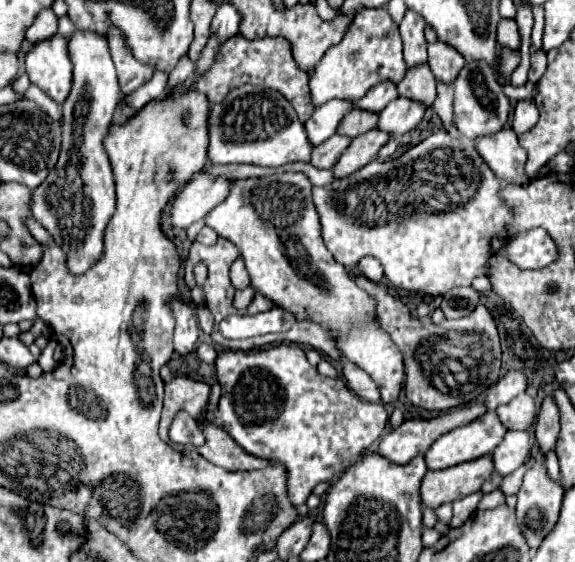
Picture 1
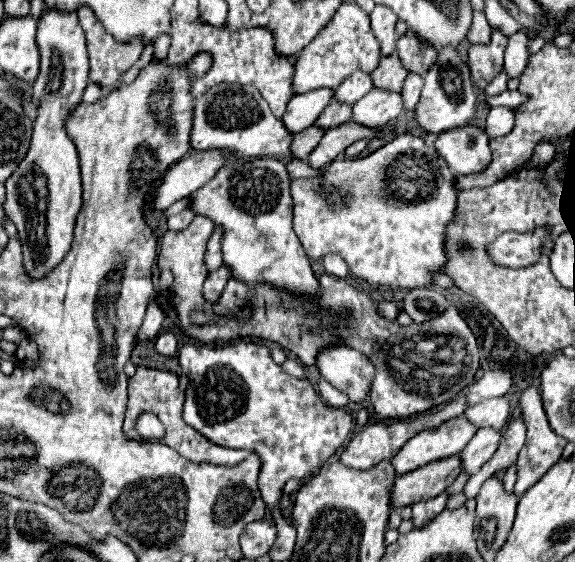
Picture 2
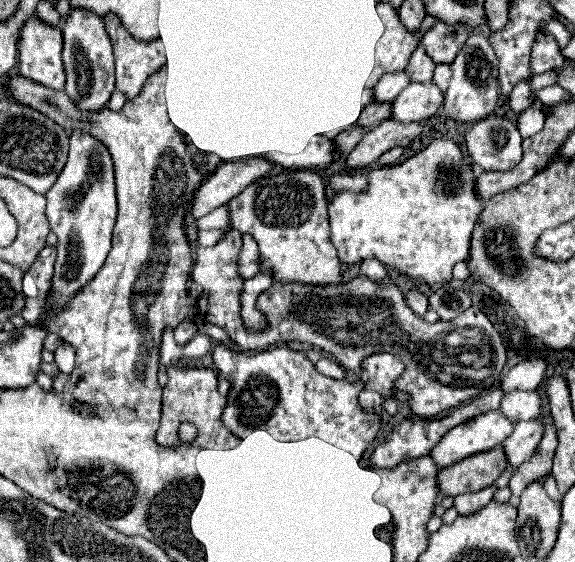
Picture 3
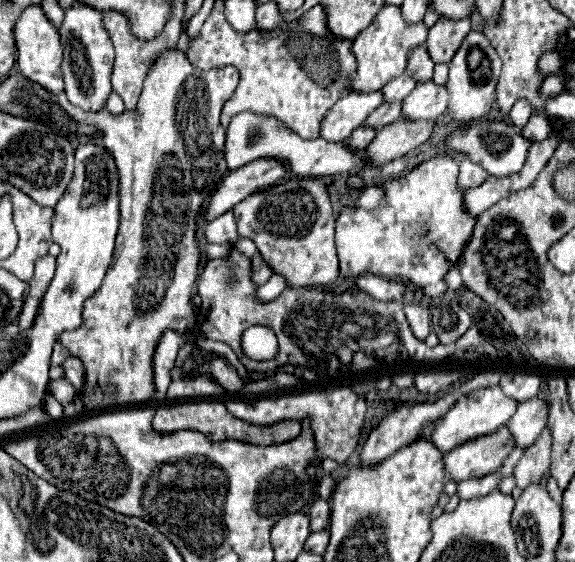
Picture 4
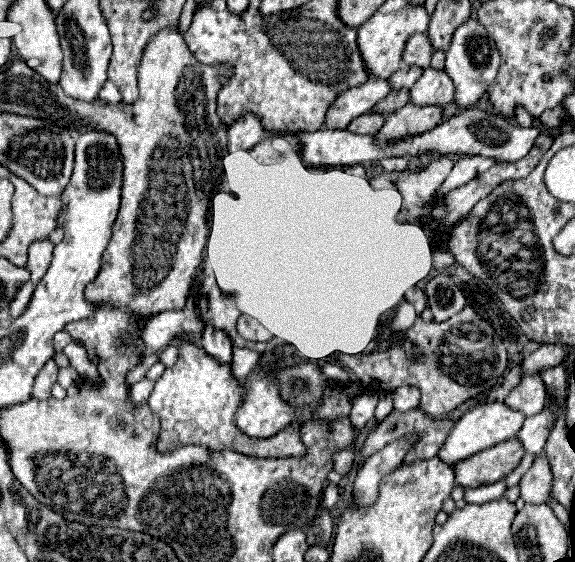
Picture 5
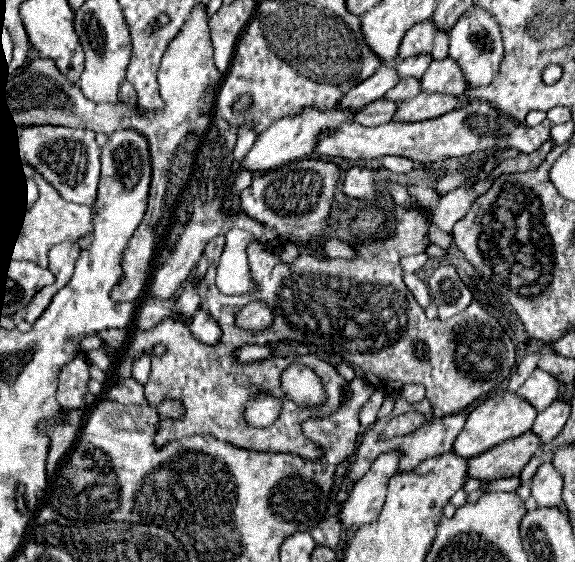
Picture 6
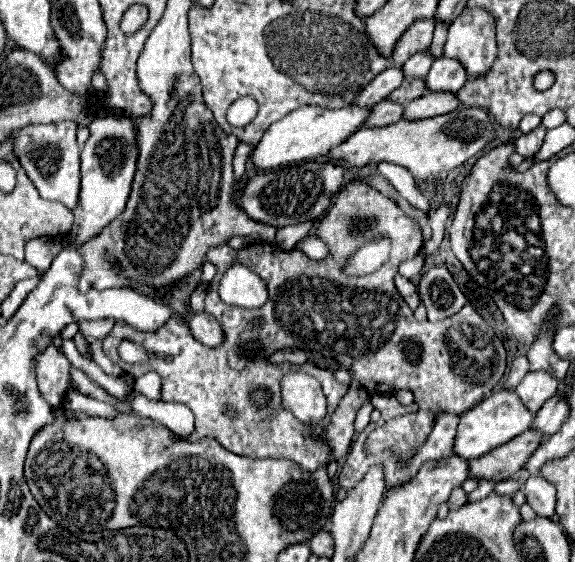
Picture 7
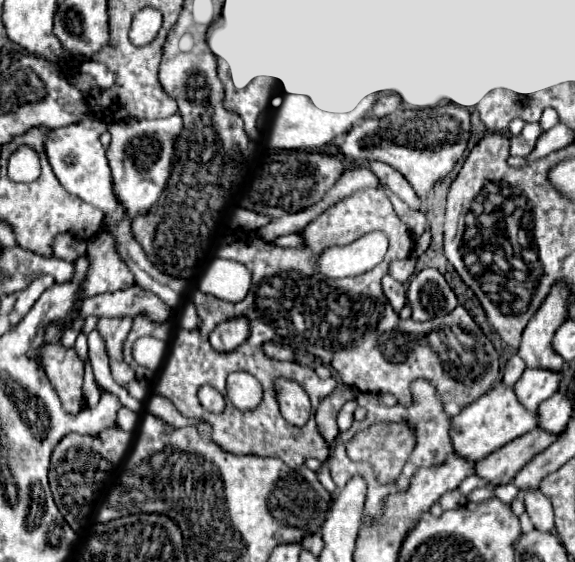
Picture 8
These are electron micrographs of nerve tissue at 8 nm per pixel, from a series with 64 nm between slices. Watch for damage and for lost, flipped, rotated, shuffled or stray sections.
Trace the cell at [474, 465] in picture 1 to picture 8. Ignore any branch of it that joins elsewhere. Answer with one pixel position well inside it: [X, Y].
[499, 468]

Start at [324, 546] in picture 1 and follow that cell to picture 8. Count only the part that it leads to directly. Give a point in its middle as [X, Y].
[308, 561]

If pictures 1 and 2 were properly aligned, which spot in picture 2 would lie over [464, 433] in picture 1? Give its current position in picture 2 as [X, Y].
[430, 438]

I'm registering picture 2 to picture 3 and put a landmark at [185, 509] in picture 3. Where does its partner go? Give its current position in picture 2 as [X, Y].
[150, 502]

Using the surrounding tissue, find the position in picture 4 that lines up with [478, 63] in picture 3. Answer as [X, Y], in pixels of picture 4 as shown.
[479, 69]

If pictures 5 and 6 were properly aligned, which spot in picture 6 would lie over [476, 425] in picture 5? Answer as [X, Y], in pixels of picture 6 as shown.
[484, 422]

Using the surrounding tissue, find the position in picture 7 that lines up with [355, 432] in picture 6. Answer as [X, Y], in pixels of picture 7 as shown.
[349, 436]

